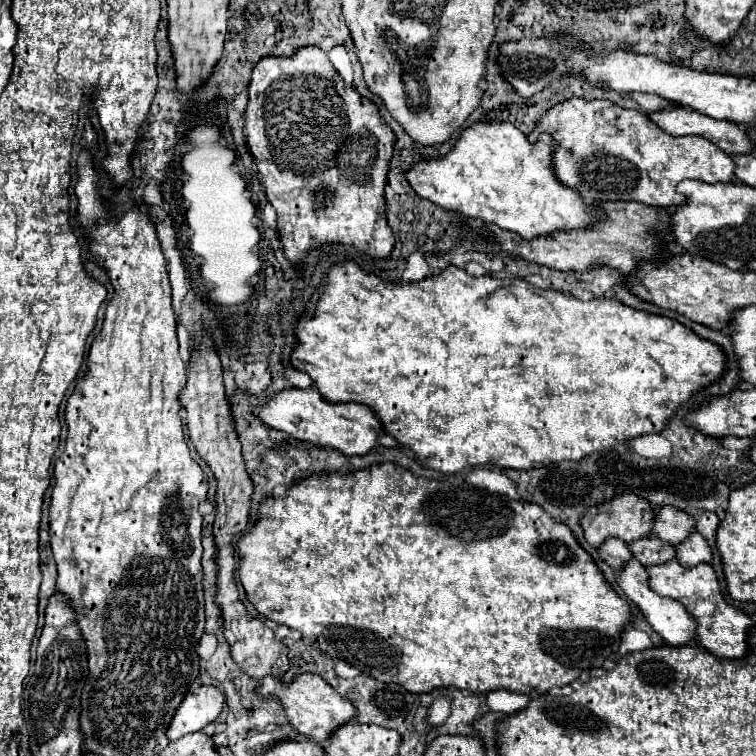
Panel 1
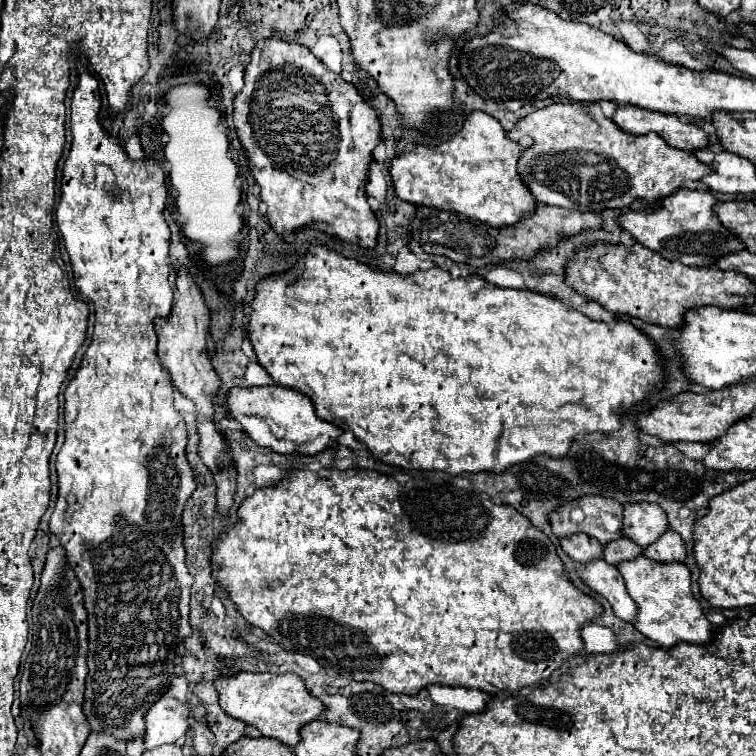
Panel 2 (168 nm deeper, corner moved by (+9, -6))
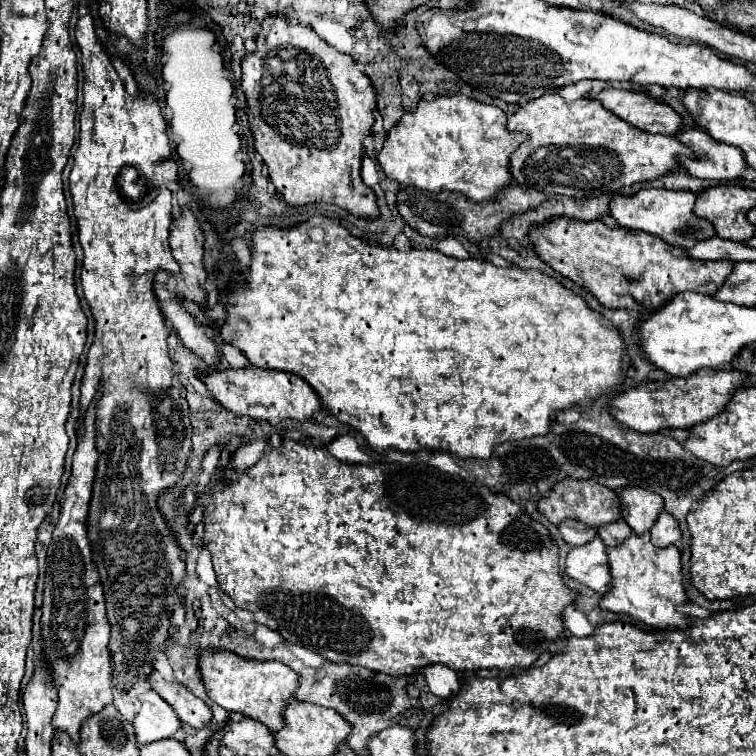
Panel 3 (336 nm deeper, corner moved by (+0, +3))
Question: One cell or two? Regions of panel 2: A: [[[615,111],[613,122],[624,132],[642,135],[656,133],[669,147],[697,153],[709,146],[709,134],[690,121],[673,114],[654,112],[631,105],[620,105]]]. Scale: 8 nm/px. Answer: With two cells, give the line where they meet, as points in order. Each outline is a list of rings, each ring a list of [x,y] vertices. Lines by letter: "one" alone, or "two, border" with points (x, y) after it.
A: one

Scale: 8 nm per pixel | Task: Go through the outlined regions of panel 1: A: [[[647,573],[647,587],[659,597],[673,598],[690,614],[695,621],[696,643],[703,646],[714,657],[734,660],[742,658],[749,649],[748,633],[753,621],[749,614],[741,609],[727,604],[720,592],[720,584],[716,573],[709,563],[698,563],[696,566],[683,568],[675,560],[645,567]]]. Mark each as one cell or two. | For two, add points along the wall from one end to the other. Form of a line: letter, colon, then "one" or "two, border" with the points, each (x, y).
A: one

